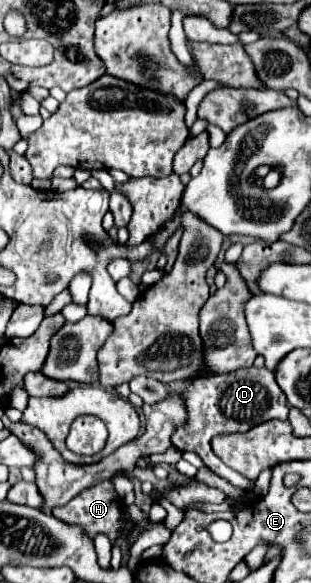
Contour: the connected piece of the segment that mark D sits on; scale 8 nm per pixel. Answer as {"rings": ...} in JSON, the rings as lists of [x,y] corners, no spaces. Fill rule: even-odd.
{"rings":[[[241,368],[229,374],[219,374],[217,378],[201,378],[201,380],[193,380],[193,382],[185,382],[185,380],[175,380],[175,382],[159,382],[159,380],[149,380],[147,376],[137,376],[129,382],[131,392],[139,394],[147,404],[157,404],[165,398],[169,398],[171,394],[177,394],[185,408],[187,408],[187,422],[181,424],[173,436],[171,442],[173,446],[177,446],[179,450],[191,450],[195,452],[203,464],[213,470],[217,476],[229,480],[231,484],[235,484],[237,488],[247,488],[249,480],[245,480],[239,472],[233,472],[233,468],[225,466],[217,454],[211,448],[211,440],[213,436],[219,434],[237,434],[237,432],[247,432],[249,428],[255,428],[257,424],[269,422],[269,420],[287,420],[289,414],[289,406],[285,400],[285,394],[281,392],[281,388],[275,382],[273,372],[269,372],[267,368]]]}

